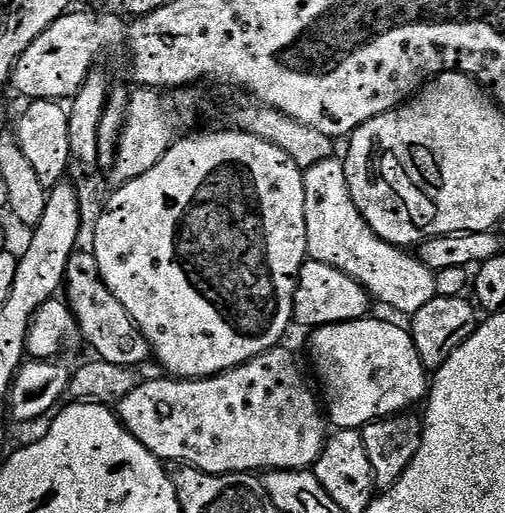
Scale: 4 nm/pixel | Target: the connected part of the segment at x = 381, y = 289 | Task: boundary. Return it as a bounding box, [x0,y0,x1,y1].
[304,158,437,318]

